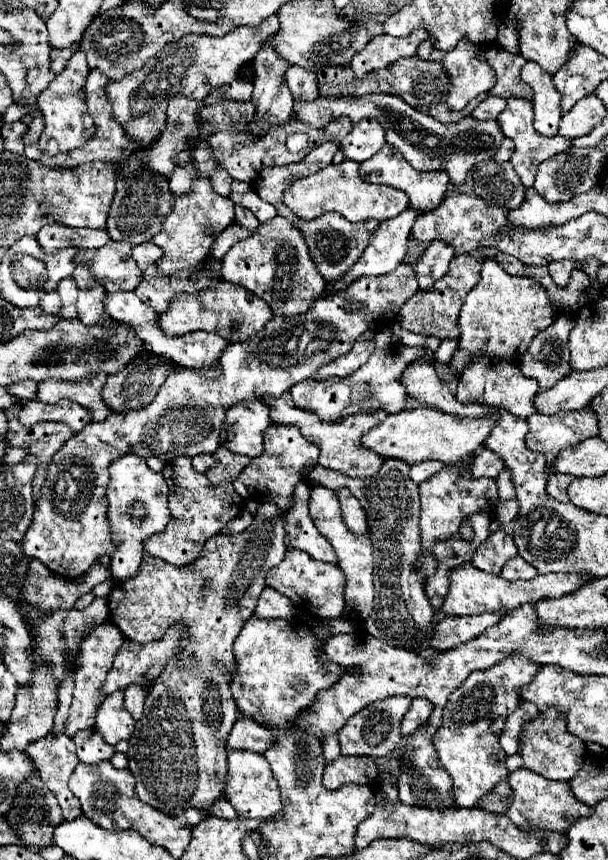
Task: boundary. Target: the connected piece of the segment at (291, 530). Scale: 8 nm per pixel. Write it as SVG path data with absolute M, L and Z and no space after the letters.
M301 481L295 487L295 503L285 513L285 527L289 543L301 551L307 551L313 559L337 563L335 551L331 543L317 531L311 515L309 515L309 495L313 485L307 481Z

